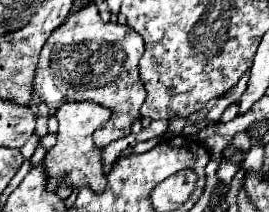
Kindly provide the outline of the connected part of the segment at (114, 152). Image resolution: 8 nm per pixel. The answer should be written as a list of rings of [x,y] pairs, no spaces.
[[[116,139],[116,141],[112,141],[108,147],[104,147],[102,149],[102,165],[104,167],[110,167],[124,151],[128,151],[128,149],[124,149],[126,145],[124,145],[124,139]]]

